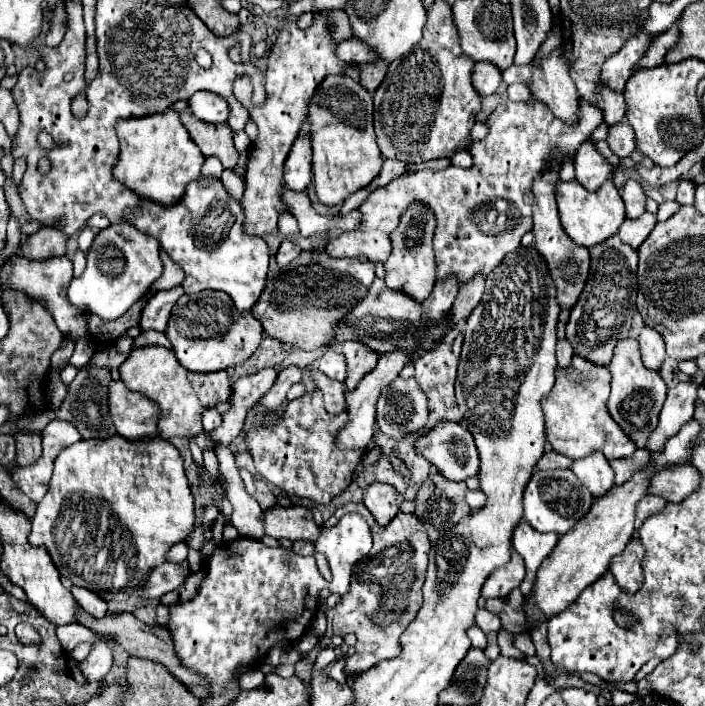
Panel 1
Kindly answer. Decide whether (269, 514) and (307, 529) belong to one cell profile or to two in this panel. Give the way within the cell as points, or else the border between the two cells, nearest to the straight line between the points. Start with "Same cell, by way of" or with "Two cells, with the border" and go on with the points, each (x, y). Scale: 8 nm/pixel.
Same cell, by way of (287, 526)

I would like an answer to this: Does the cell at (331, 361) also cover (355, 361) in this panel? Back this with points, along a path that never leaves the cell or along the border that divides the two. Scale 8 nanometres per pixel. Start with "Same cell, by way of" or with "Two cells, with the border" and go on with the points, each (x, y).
Two cells, with the border (342, 355), (345, 357), (346, 360), (347, 371), (346, 379), (344, 379), (344, 382)

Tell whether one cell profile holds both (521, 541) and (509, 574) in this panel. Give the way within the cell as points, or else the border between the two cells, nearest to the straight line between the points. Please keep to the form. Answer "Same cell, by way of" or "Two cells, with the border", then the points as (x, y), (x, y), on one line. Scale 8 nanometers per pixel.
Two cells, with the border (513, 552), (516, 552), (518, 553), (518, 555), (522, 556), (522, 559), (525, 561), (526, 566), (526, 578), (525, 581), (519, 586), (519, 588)

